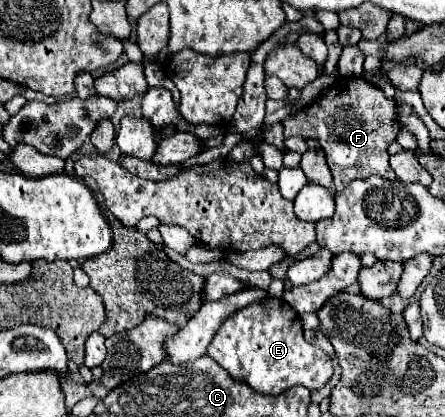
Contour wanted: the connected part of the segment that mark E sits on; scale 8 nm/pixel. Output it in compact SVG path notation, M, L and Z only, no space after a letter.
M266 297L258 303L252 303L244 309L240 309L238 315L232 315L230 319L226 319L226 323L222 323L220 331L216 333L216 337L210 343L208 355L222 369L226 369L232 375L232 379L244 381L254 391L266 393L266 395L278 395L294 385L304 385L310 391L314 391L314 389L324 387L332 375L332 359L322 349L304 341L300 317L296 315L296 311L292 311L292 307L288 307L288 303L284 303L278 297Z

